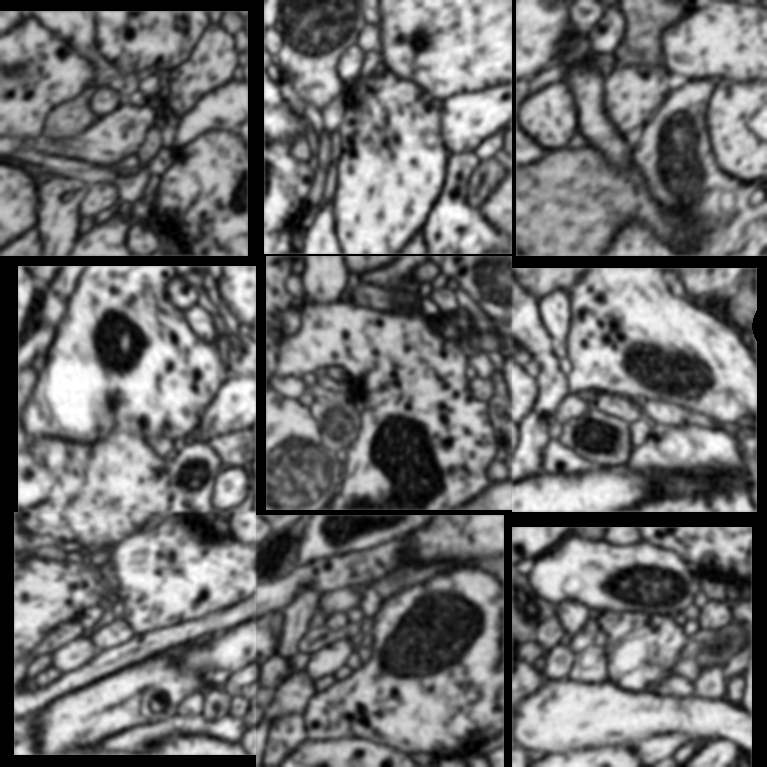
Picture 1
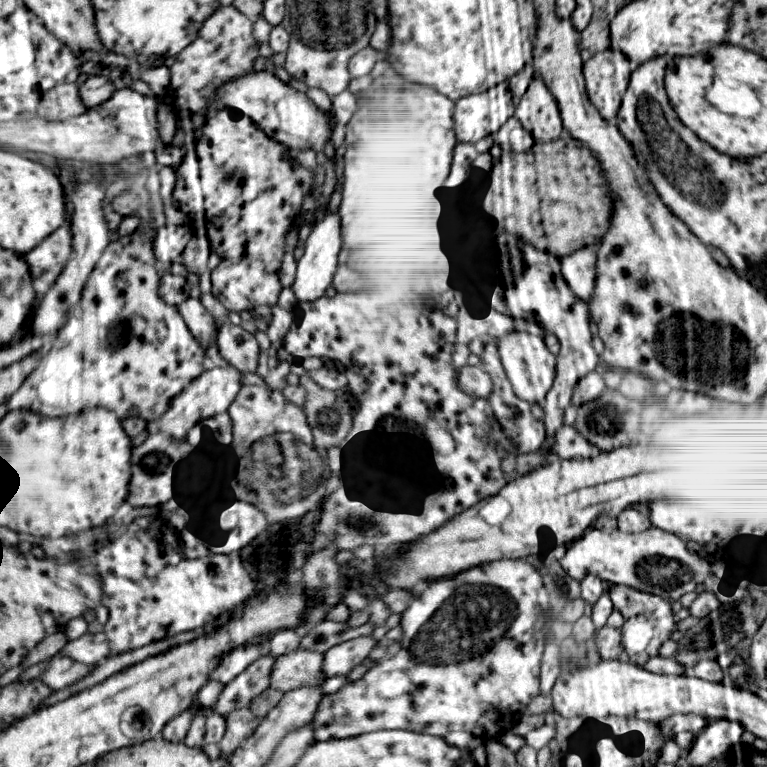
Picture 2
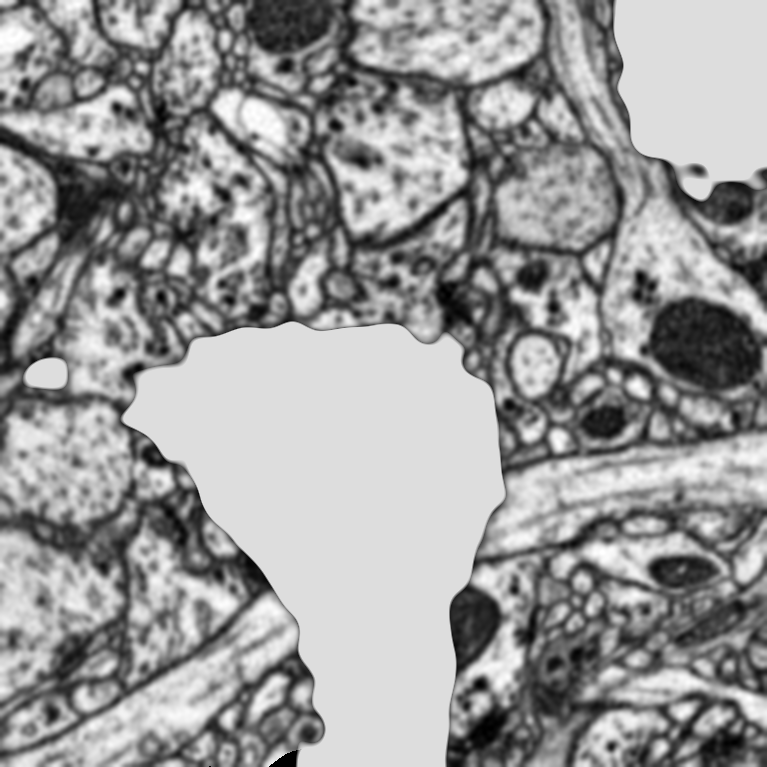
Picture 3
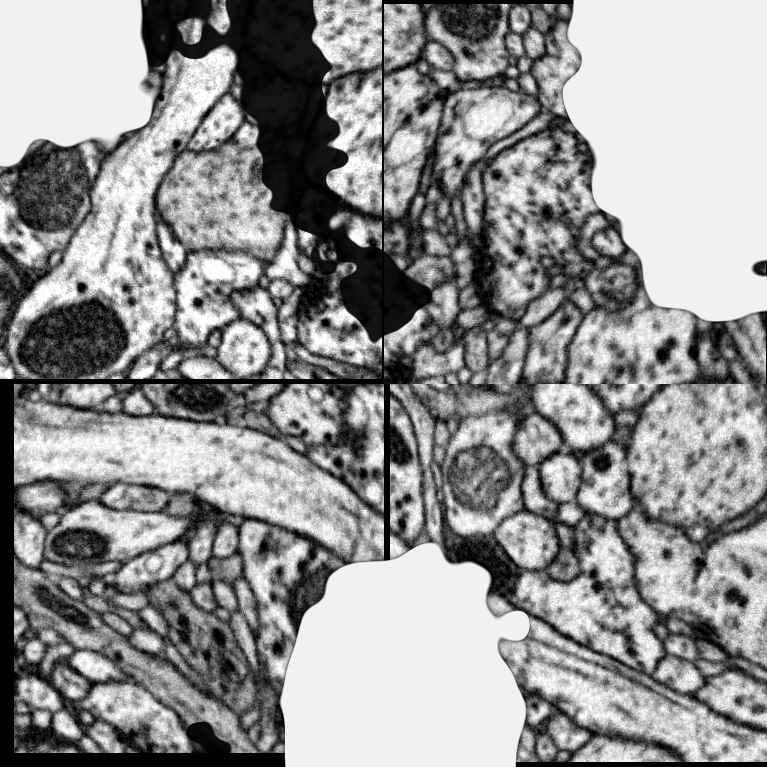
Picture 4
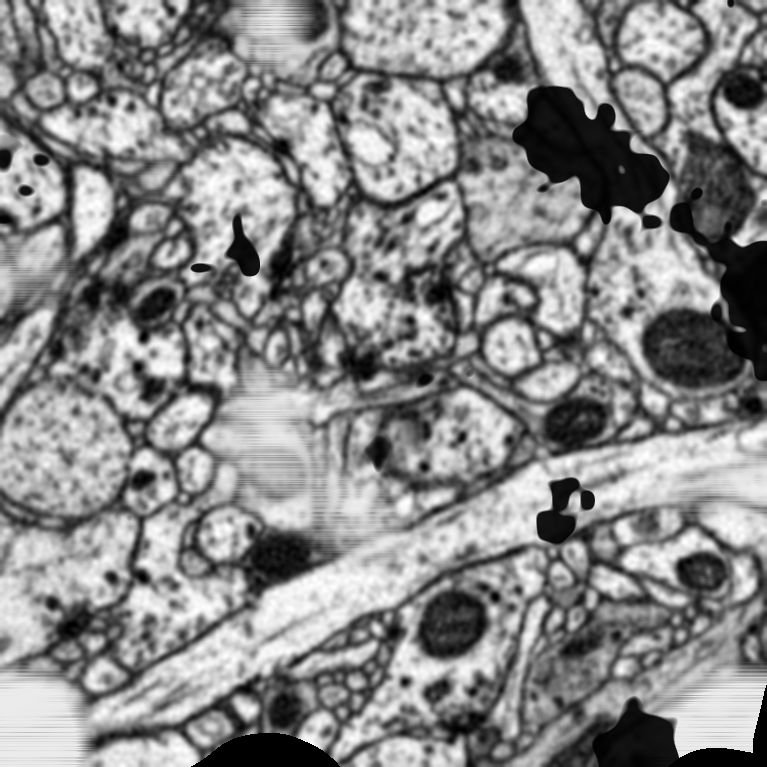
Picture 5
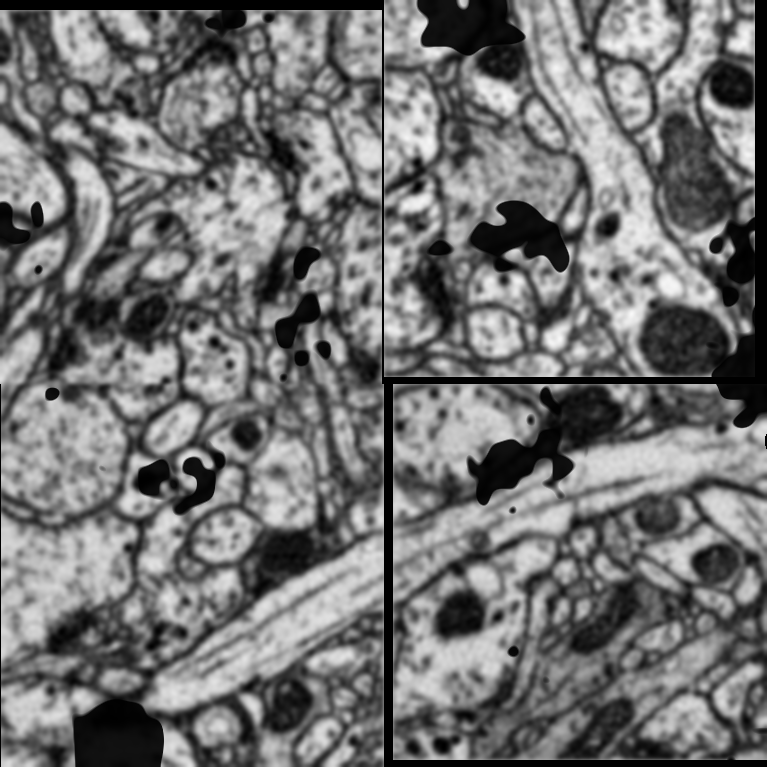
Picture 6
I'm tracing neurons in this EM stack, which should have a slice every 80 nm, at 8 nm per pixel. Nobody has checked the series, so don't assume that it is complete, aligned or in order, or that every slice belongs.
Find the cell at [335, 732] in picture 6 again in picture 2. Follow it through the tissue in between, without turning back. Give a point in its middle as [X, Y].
[297, 710]

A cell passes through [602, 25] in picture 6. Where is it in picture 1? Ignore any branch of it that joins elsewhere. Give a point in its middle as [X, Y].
[724, 40]

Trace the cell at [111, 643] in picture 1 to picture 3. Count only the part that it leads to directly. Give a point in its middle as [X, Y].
[105, 665]

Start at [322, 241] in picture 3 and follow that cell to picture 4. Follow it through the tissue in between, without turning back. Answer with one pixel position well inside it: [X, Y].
[442, 307]

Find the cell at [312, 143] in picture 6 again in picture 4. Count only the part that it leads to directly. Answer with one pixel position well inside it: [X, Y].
[471, 120]

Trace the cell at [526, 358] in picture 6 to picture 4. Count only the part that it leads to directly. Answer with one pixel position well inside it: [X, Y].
[203, 373]

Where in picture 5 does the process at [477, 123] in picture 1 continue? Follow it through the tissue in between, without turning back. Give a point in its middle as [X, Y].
[506, 91]

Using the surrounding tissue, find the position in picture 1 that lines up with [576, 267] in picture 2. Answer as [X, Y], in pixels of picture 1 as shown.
[550, 299]

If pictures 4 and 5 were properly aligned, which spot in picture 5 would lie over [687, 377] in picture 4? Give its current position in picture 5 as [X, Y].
[79, 385]

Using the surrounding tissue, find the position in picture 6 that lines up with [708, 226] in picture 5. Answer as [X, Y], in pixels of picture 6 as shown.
[695, 219]

